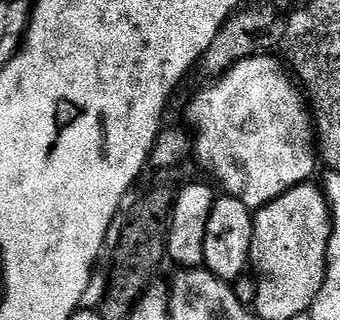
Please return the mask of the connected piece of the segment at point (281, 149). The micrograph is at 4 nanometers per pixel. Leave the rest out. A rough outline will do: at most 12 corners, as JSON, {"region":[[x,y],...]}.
{"region":[[268,53],[188,103],[193,156],[251,211],[309,182],[311,112]]}

